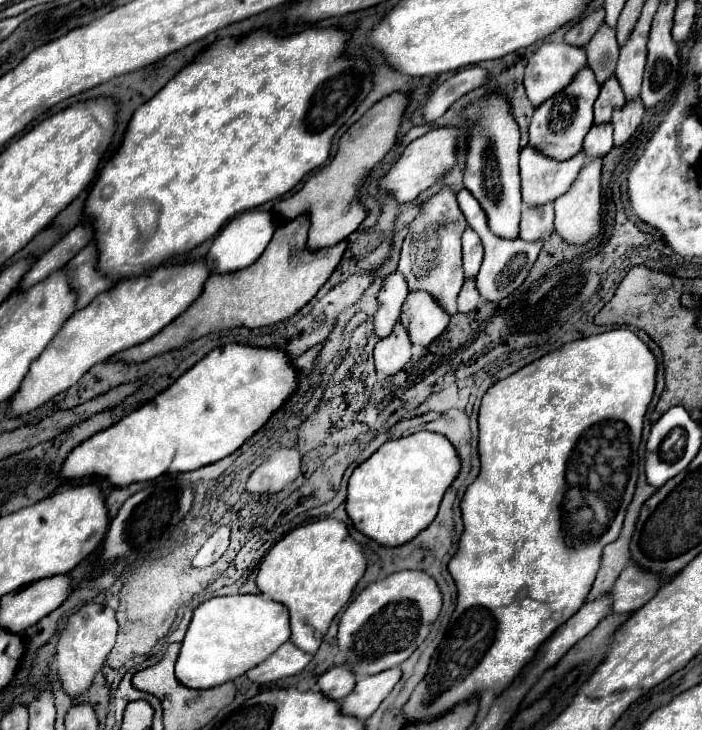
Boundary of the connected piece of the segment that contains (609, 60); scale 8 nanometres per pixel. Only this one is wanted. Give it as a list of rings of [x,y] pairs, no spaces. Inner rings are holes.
[[[602,25],[592,37],[592,41],[586,47],[588,53],[588,67],[594,71],[596,81],[604,85],[616,71],[618,61],[618,43],[616,43],[616,31],[608,25]]]

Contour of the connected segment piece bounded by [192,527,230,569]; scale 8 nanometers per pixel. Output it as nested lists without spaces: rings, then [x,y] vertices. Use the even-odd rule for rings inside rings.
[[[222,527],[218,529],[206,543],[204,547],[196,553],[194,561],[192,561],[192,567],[196,569],[202,569],[202,567],[208,567],[212,563],[216,563],[224,551],[228,549],[228,539],[230,539],[230,529],[228,527]]]

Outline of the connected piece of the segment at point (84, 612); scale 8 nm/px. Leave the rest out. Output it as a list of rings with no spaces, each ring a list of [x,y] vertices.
[[[86,603],[74,615],[68,617],[66,631],[60,635],[60,641],[58,641],[56,661],[58,661],[58,675],[62,681],[62,689],[72,699],[84,695],[90,689],[94,675],[106,663],[108,653],[116,643],[116,631],[118,631],[118,623],[116,623],[114,611],[106,605]]]

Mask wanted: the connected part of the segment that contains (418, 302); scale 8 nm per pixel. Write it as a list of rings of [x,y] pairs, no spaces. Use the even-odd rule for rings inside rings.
[[[410,293],[400,317],[400,323],[408,331],[410,343],[420,347],[428,347],[438,335],[442,335],[448,321],[448,313],[444,313],[444,309],[440,309],[428,293]]]

